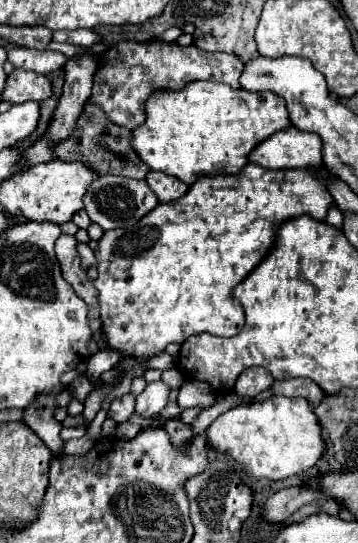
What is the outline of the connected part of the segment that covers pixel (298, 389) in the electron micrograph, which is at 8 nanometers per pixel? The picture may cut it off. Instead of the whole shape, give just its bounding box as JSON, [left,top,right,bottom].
[269,378,323,408]

